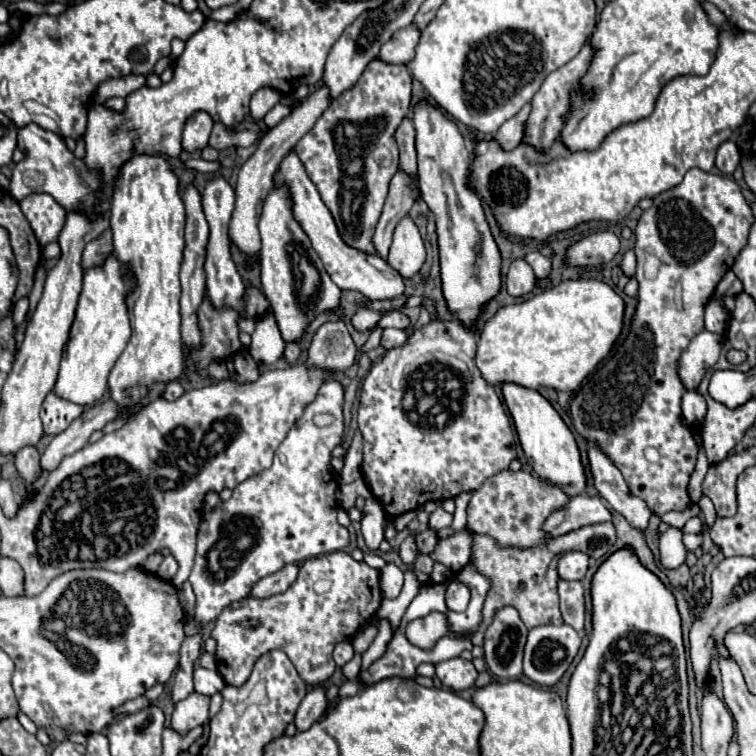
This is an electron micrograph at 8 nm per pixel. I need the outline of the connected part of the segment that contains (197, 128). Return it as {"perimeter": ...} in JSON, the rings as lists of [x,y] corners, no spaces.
{"perimeter":[[[197,111],[195,115],[191,115],[183,129],[183,149],[185,151],[203,149],[209,141],[211,129],[213,129],[211,115],[207,115],[205,111]]]}

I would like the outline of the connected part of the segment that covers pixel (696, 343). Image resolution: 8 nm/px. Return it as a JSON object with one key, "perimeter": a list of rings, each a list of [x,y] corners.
{"perimeter":[[[701,331],[691,339],[687,351],[679,361],[679,375],[685,383],[685,389],[693,391],[699,387],[705,371],[717,363],[721,355],[721,343],[723,337],[711,331]]]}

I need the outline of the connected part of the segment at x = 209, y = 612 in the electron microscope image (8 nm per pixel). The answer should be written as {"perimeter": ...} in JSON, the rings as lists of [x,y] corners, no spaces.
{"perimeter":[[[327,379],[327,381],[321,385],[317,397],[305,407],[303,415],[295,421],[295,425],[291,427],[291,431],[289,431],[289,435],[285,437],[285,441],[275,449],[273,465],[271,465],[269,469],[261,471],[259,475],[255,475],[255,477],[243,481],[239,487],[233,489],[233,497],[231,497],[229,501],[225,501],[221,507],[217,507],[215,511],[211,511],[211,513],[207,513],[207,515],[203,517],[203,521],[201,521],[201,525],[199,525],[197,557],[195,557],[195,565],[193,565],[193,569],[191,569],[191,575],[189,575],[189,581],[191,581],[193,591],[195,591],[195,595],[197,595],[195,621],[199,623],[199,627],[205,625],[205,623],[209,623],[209,621],[213,621],[213,619],[217,619],[217,615],[219,615],[227,605],[231,605],[231,603],[235,603],[235,601],[247,597],[249,591],[251,591],[251,587],[253,587],[259,579],[263,579],[263,577],[267,577],[267,575],[279,571],[281,567],[285,567],[285,565],[289,565],[289,563],[303,563],[303,561],[313,559],[313,557],[317,557],[317,555],[333,553],[333,551],[339,551],[339,549],[345,549],[345,547],[347,547],[347,543],[349,543],[349,531],[347,531],[347,527],[341,527],[341,525],[337,523],[335,491],[337,491],[337,487],[339,487],[339,479],[337,479],[337,475],[333,475],[333,471],[331,471],[331,451],[341,443],[341,437],[343,437],[343,397],[345,397],[345,387],[341,385],[341,381],[329,381],[329,379]]]}

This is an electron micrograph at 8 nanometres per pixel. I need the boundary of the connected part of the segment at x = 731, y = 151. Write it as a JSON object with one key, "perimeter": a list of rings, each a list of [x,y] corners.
{"perimeter":[[[729,139],[717,149],[715,165],[717,165],[719,171],[723,171],[727,175],[733,175],[733,171],[739,167],[739,161],[741,161],[741,153],[739,153],[739,147],[735,145],[735,141]]]}

